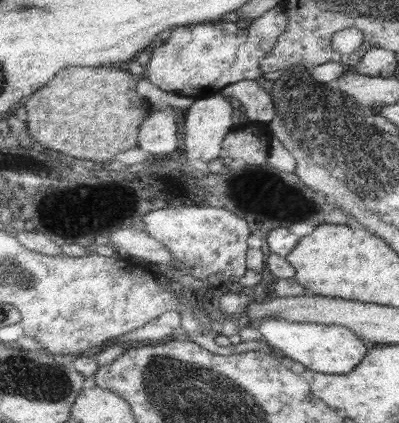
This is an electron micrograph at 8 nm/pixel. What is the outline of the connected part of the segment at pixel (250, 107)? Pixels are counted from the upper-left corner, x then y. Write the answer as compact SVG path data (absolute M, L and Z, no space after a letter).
M245 80L224 87L225 97L233 97L241 102L249 122L271 124L277 116L276 106L271 93L257 85L257 80Z

